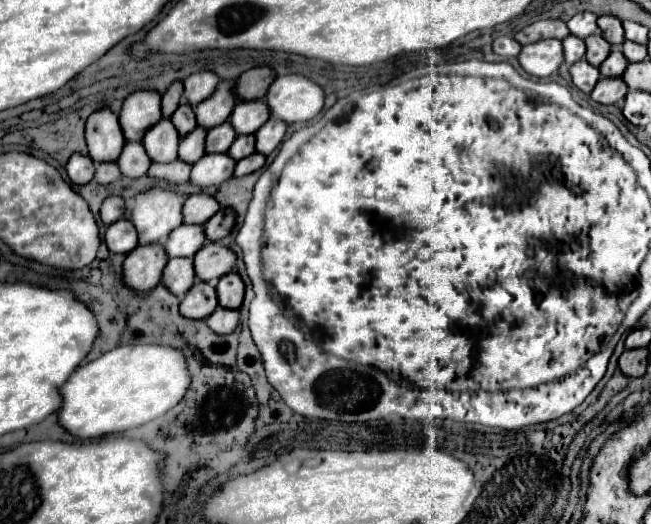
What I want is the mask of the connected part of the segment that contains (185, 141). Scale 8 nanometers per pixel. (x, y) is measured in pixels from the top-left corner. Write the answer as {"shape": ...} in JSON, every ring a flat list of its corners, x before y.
{"shape":[[197,125,193,133,181,137,179,159,183,159,185,163,195,163,197,159,201,159,205,155,205,133,207,129,201,129,201,125]]}

